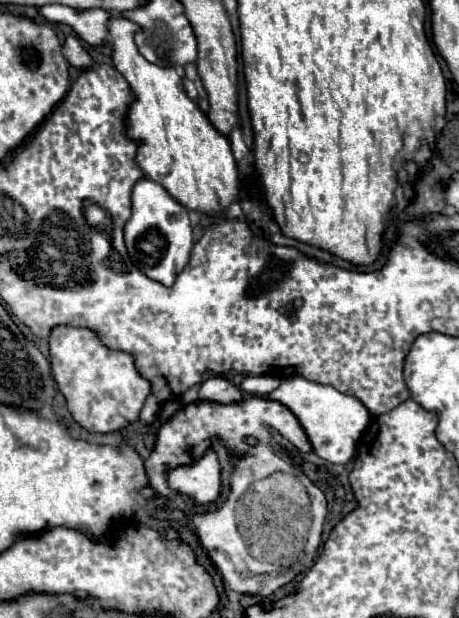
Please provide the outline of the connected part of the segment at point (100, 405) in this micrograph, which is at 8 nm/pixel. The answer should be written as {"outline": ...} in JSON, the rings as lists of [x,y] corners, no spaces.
{"outline":[[[59,326],[49,338],[53,376],[67,398],[69,412],[89,432],[113,432],[123,430],[127,424],[139,418],[143,398],[147,398],[151,386],[145,378],[135,374],[131,354],[107,350],[93,330],[79,330],[71,326]]]}

